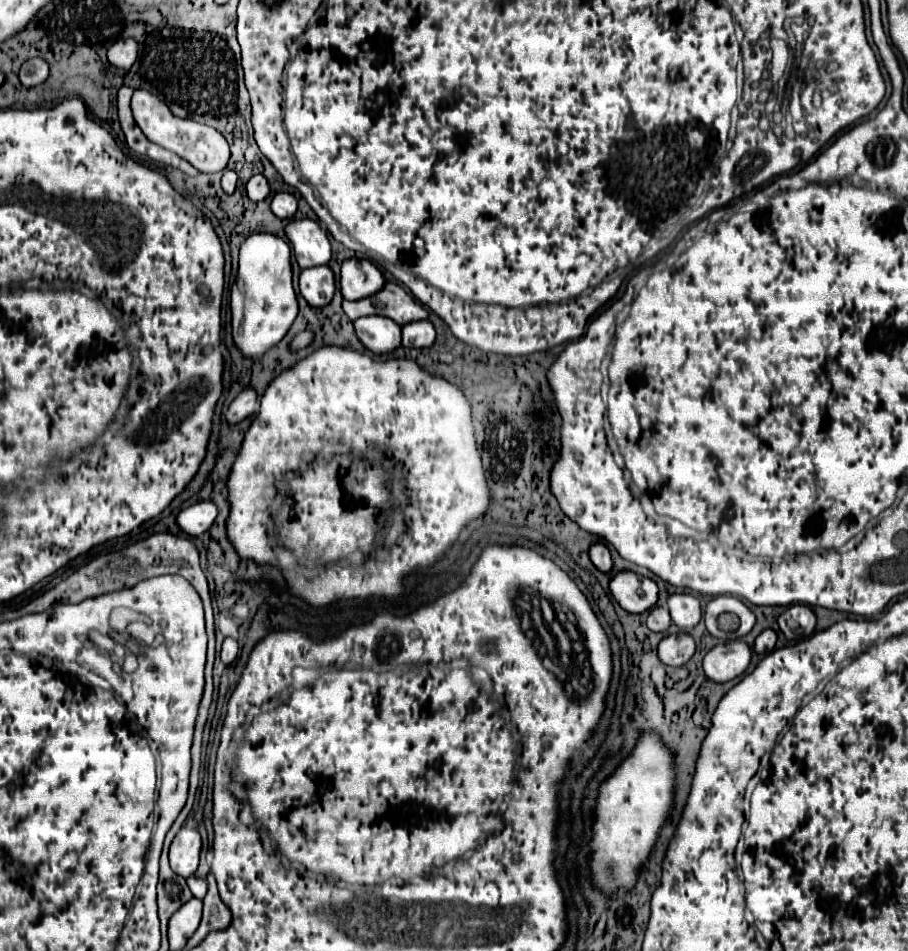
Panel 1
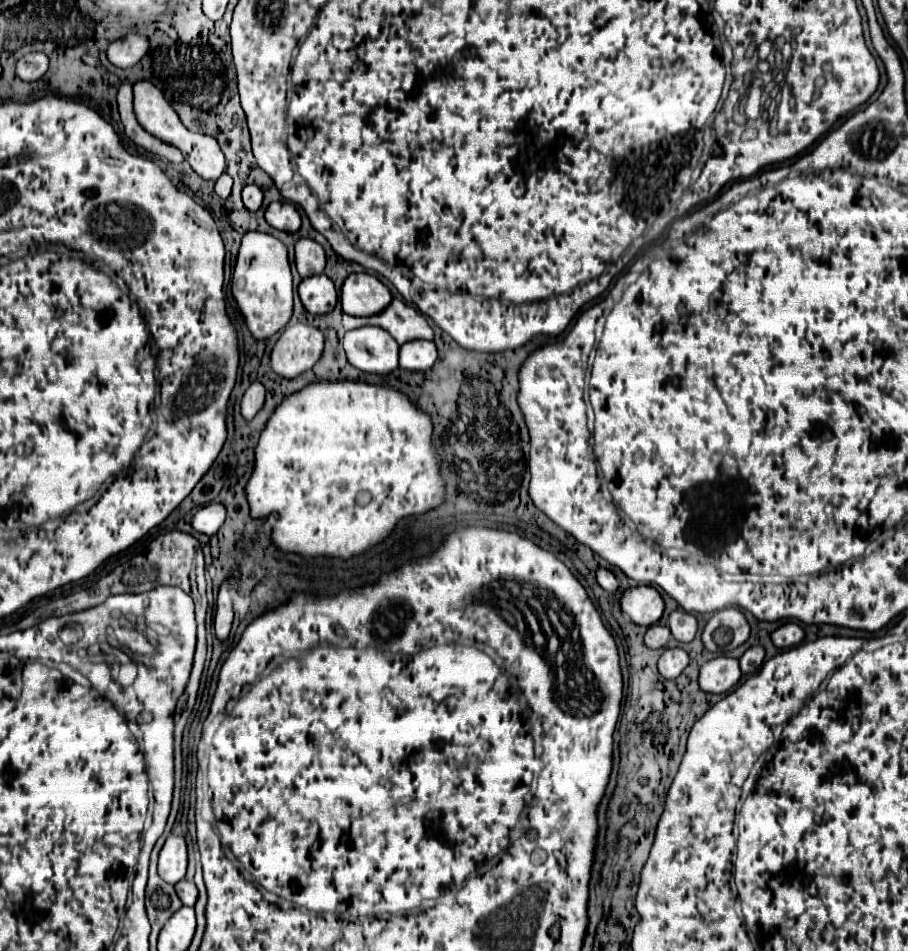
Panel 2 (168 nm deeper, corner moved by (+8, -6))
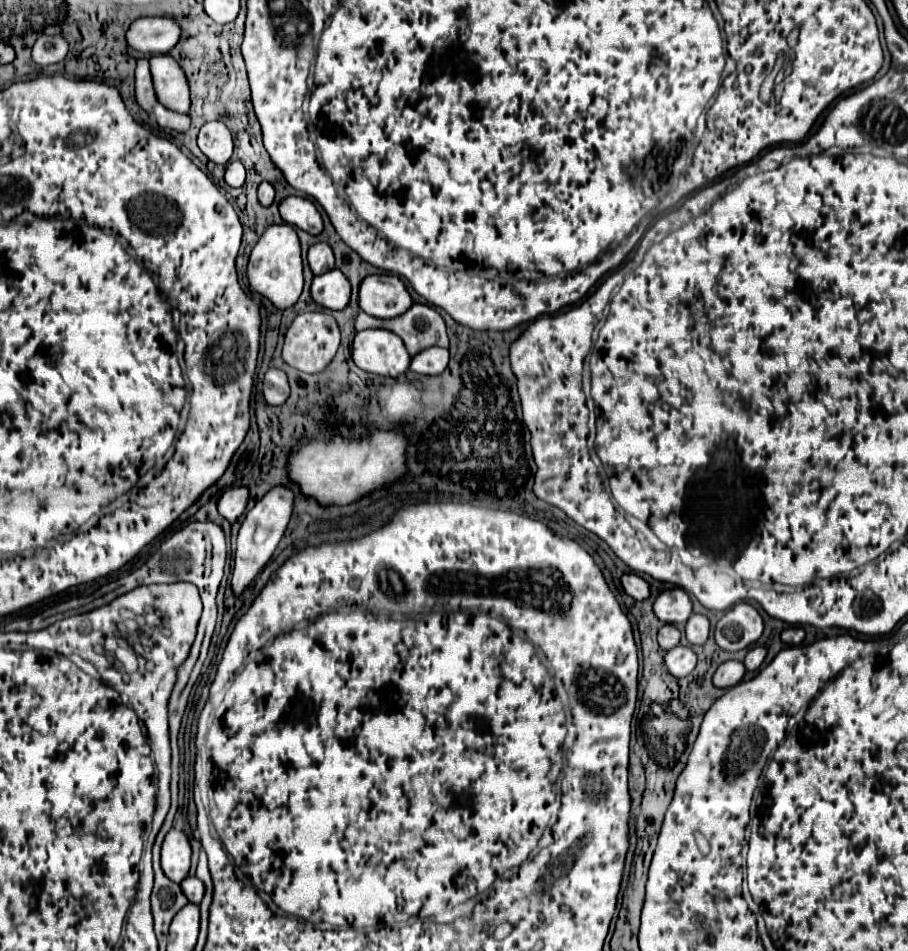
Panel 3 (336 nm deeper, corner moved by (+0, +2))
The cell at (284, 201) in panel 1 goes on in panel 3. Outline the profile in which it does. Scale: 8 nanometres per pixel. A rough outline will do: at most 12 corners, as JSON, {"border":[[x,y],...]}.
{"border":[[287,196],[281,218],[313,236],[323,232],[323,218],[307,198]]}

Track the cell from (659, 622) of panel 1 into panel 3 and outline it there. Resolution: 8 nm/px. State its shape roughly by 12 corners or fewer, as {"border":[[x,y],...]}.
{"border":[[673,624],[659,630],[659,644],[667,652],[679,644],[681,632]]}

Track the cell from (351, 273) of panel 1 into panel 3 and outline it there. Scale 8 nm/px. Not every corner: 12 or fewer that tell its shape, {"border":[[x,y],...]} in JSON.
{"border":[[391,274],[367,276],[359,306],[375,318],[397,318],[413,304]]}

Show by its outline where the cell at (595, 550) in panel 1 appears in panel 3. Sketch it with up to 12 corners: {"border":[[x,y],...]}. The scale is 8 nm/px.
{"border":[[623,574],[621,584],[635,600],[651,596],[649,584],[637,574]]}

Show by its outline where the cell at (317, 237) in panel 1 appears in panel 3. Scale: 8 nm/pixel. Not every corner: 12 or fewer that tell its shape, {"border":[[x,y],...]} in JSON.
{"border":[[325,242],[309,248],[313,274],[335,268],[333,250]]}

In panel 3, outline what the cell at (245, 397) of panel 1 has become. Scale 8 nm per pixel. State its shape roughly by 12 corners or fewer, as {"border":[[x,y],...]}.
{"border":[[267,370],[263,396],[271,406],[289,398],[289,380],[283,370]]}

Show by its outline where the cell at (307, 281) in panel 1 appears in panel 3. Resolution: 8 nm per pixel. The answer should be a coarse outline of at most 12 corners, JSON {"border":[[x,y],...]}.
{"border":[[341,270],[313,278],[311,296],[327,310],[343,310],[351,284]]}

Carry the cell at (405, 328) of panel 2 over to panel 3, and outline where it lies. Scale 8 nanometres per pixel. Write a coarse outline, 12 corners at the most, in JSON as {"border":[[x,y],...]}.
{"border":[[427,304],[391,320],[359,312],[357,330],[393,330],[411,356],[449,348],[445,322]]}

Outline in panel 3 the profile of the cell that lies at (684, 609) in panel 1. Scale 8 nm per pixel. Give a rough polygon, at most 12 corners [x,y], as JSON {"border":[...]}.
{"border":[[693,614],[685,624],[691,644],[705,644],[709,638],[707,616]]}

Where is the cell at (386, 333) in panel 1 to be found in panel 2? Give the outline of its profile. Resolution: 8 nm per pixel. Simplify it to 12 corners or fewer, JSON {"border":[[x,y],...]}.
{"border":[[375,326],[349,330],[347,360],[363,372],[399,366],[397,342]]}

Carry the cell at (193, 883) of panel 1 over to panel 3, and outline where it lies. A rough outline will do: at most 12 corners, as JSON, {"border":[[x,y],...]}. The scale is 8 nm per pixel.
{"border":[[187,876],[181,890],[189,902],[201,904],[203,882]]}

